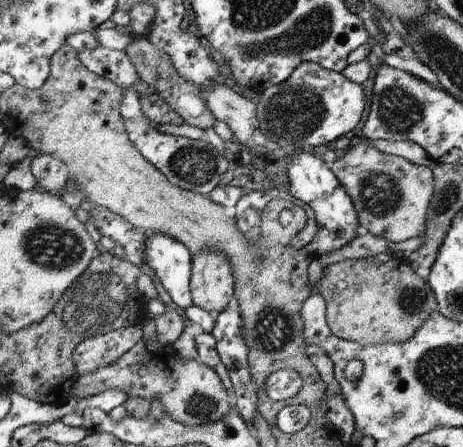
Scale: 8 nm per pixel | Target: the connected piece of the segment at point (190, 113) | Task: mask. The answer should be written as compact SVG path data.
M132 34L132 36L134 39L126 47L125 52L130 57L130 63L134 65L139 77L158 91L157 94L161 99L168 103L172 111L182 117L184 123L204 130L208 129L208 127L213 127L215 117L210 109L206 107L203 92L197 85L197 80L180 77L176 73L176 69L174 69L173 61L170 61L170 57L157 47L155 48L148 38L140 37L136 34Z

